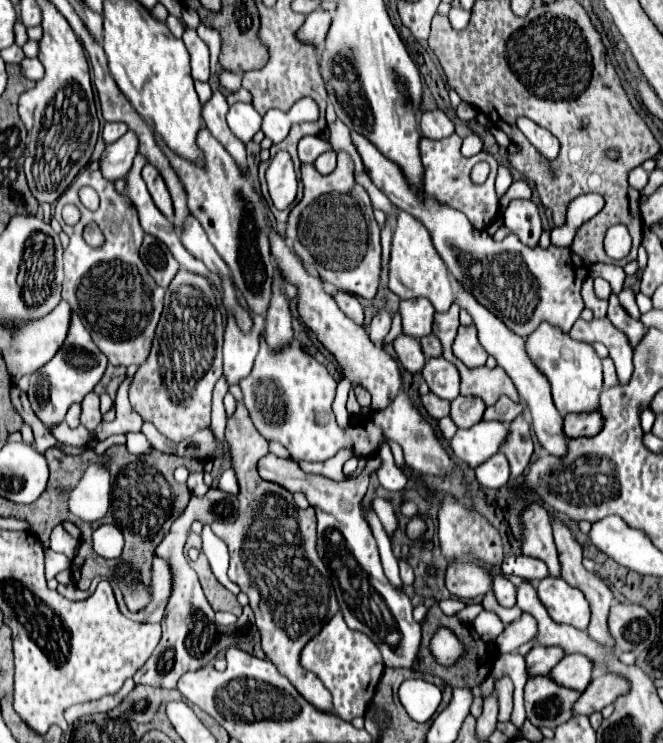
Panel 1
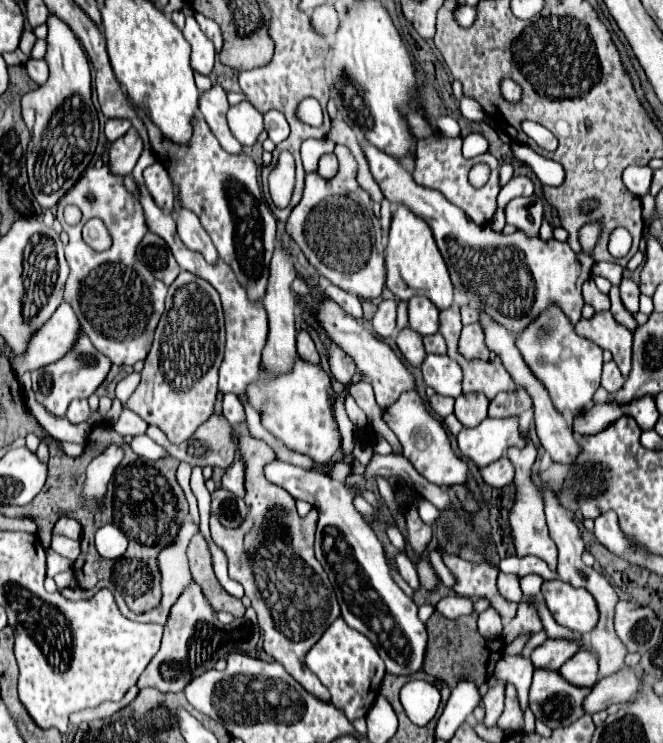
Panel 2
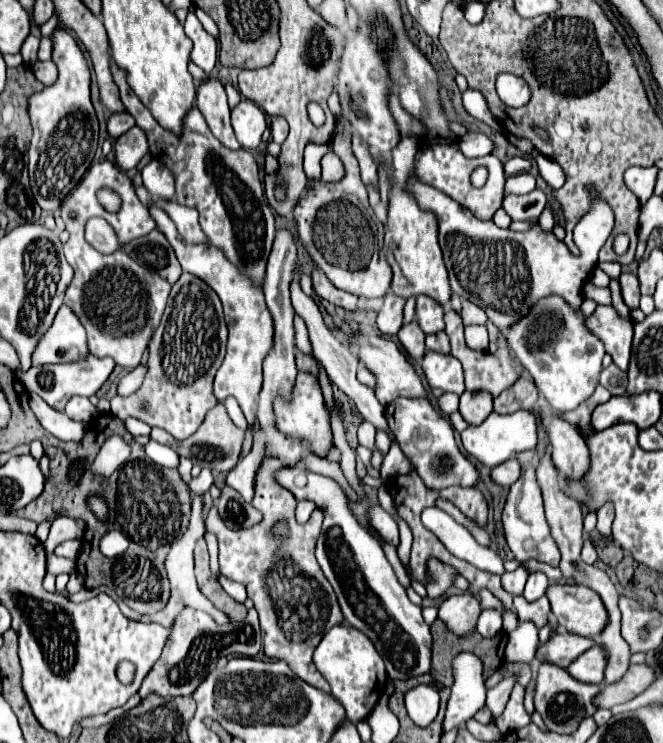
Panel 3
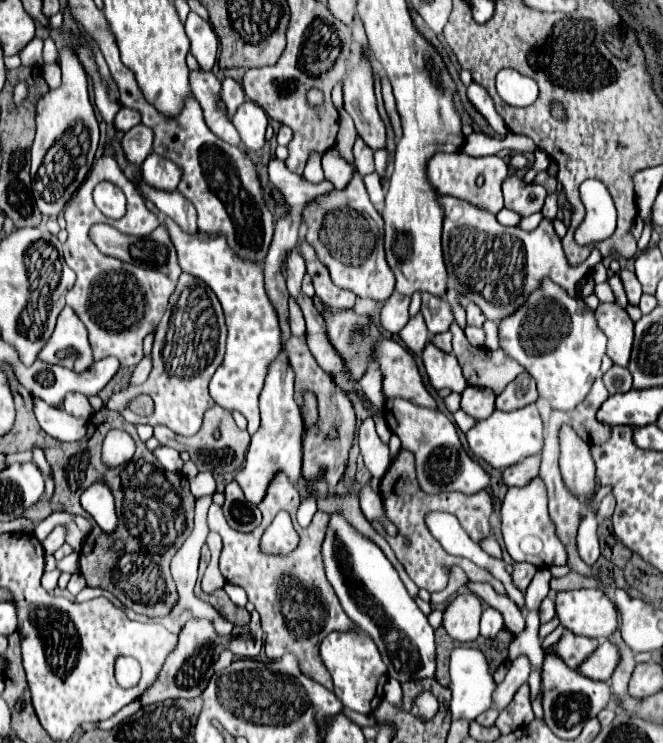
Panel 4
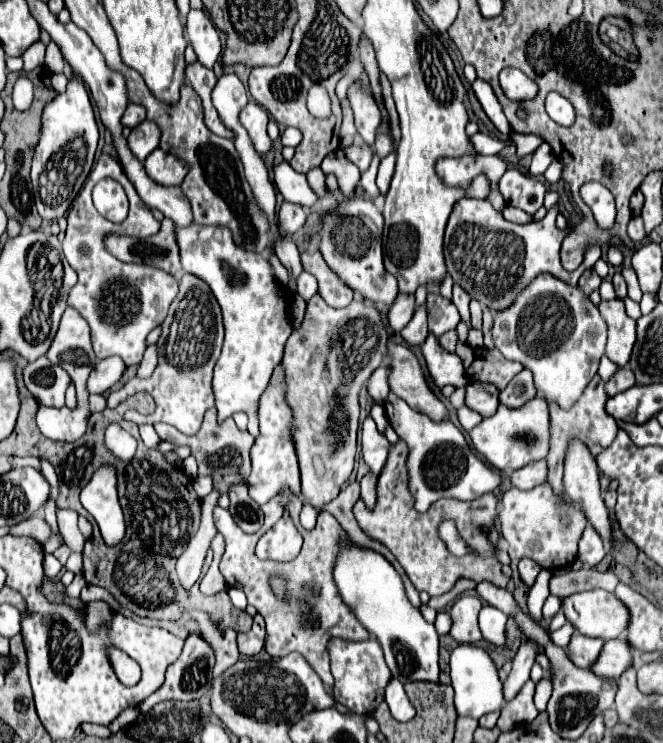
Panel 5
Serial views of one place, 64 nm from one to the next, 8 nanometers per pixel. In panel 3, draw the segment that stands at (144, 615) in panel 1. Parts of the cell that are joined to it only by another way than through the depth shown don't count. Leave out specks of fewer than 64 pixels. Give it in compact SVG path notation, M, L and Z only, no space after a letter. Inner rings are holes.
M194 498L194 502L192 502L190 526L188 526L188 530L186 530L178 540L172 542L172 550L170 550L170 554L166 556L166 572L168 572L168 580L170 580L170 584L172 584L172 594L170 594L168 606L166 606L162 612L144 618L144 620L148 620L148 622L158 622L158 624L162 624L162 626L166 626L166 628L172 628L174 618L176 618L186 606L190 606L190 608L208 612L218 624L230 624L230 620L228 620L218 608L214 608L214 606L198 592L198 586L196 586L196 576L194 576L194 548L196 548L196 542L198 542L198 540L204 536L204 532L206 532L204 520L202 520L202 506L204 506L204 504L202 504L202 498Z

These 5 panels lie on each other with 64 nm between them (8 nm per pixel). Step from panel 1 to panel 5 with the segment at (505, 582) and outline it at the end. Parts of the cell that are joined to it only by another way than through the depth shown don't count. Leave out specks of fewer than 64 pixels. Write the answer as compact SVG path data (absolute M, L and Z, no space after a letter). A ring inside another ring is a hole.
M524 558L524 560L520 560L520 564L518 564L520 578L524 580L526 586L532 586L532 584L534 584L536 576L540 574L540 570L542 570L542 568L540 568L534 560L530 560L530 558Z

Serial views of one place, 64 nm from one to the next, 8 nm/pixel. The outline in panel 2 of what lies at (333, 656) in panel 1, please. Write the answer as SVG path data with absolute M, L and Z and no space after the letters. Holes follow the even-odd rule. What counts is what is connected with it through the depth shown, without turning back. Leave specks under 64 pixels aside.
M336 620L324 632L324 636L308 652L306 664L326 684L326 688L332 694L332 704L336 704L336 708L340 708L350 722L354 722L356 718L364 718L368 714L386 674L384 662L378 656L374 644L364 634L344 624L344 620Z

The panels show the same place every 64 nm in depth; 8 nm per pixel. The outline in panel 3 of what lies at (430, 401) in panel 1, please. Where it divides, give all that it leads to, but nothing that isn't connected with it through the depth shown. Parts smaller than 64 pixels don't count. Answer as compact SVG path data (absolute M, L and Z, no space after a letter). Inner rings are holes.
M442 394L438 402L440 402L442 412L446 412L446 414L452 414L458 410L458 394Z

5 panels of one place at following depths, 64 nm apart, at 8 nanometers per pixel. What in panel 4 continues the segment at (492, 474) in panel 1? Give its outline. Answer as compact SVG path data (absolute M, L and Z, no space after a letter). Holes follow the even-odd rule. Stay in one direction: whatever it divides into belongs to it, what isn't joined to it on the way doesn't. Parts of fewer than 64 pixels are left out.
M532 456L528 460L522 460L522 464L516 464L514 468L506 468L502 472L502 480L506 482L506 486L526 486L530 484L534 478L538 478L540 472L540 458Z

